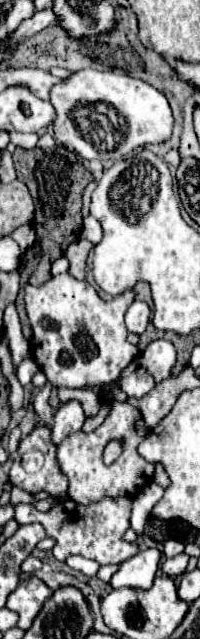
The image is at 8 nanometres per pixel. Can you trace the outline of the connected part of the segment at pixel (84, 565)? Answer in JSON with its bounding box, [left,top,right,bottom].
[66,555,100,577]

